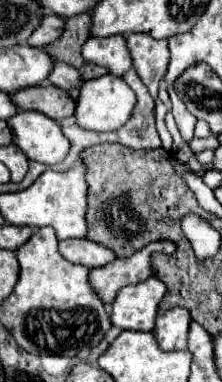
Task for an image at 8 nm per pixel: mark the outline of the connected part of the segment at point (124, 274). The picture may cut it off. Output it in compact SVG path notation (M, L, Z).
M154 241L128 259L114 259L104 267L90 269L90 283L104 303L112 303L122 287L148 279L152 253L164 251L166 255L172 255L174 249L176 245L172 241Z

